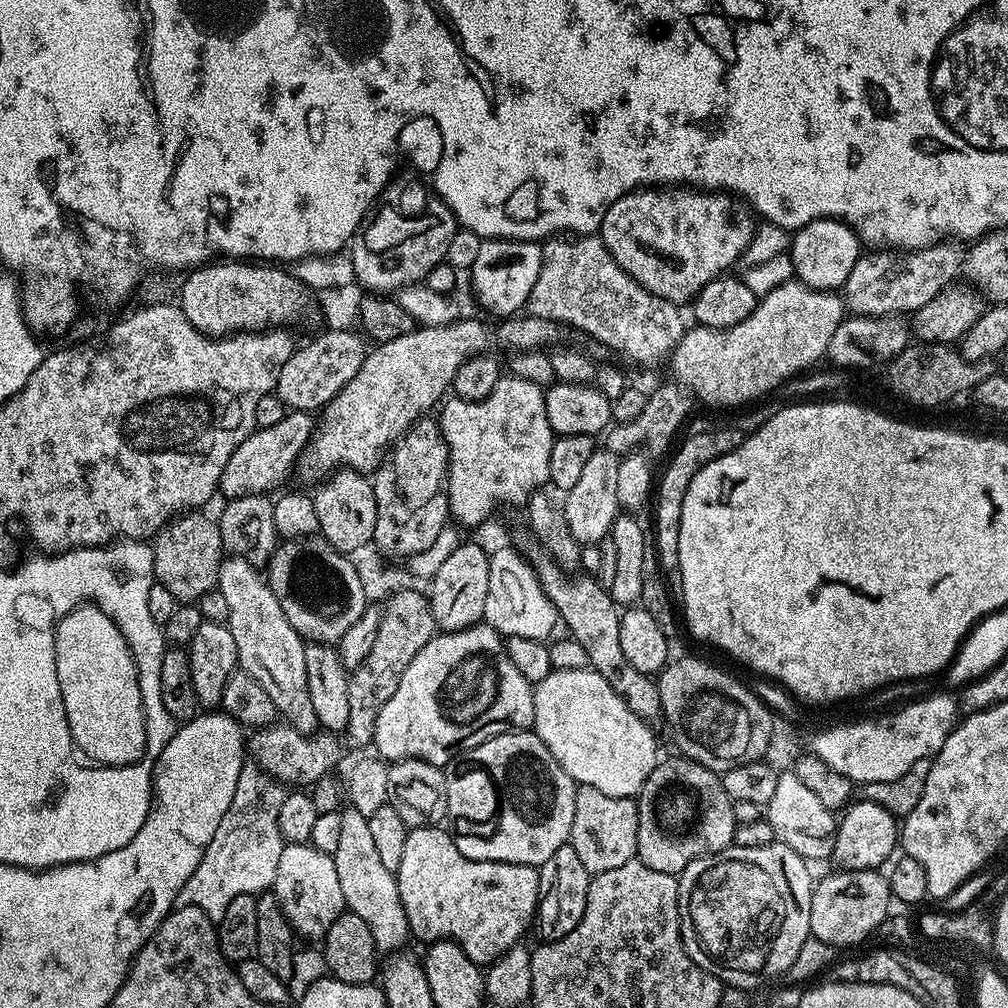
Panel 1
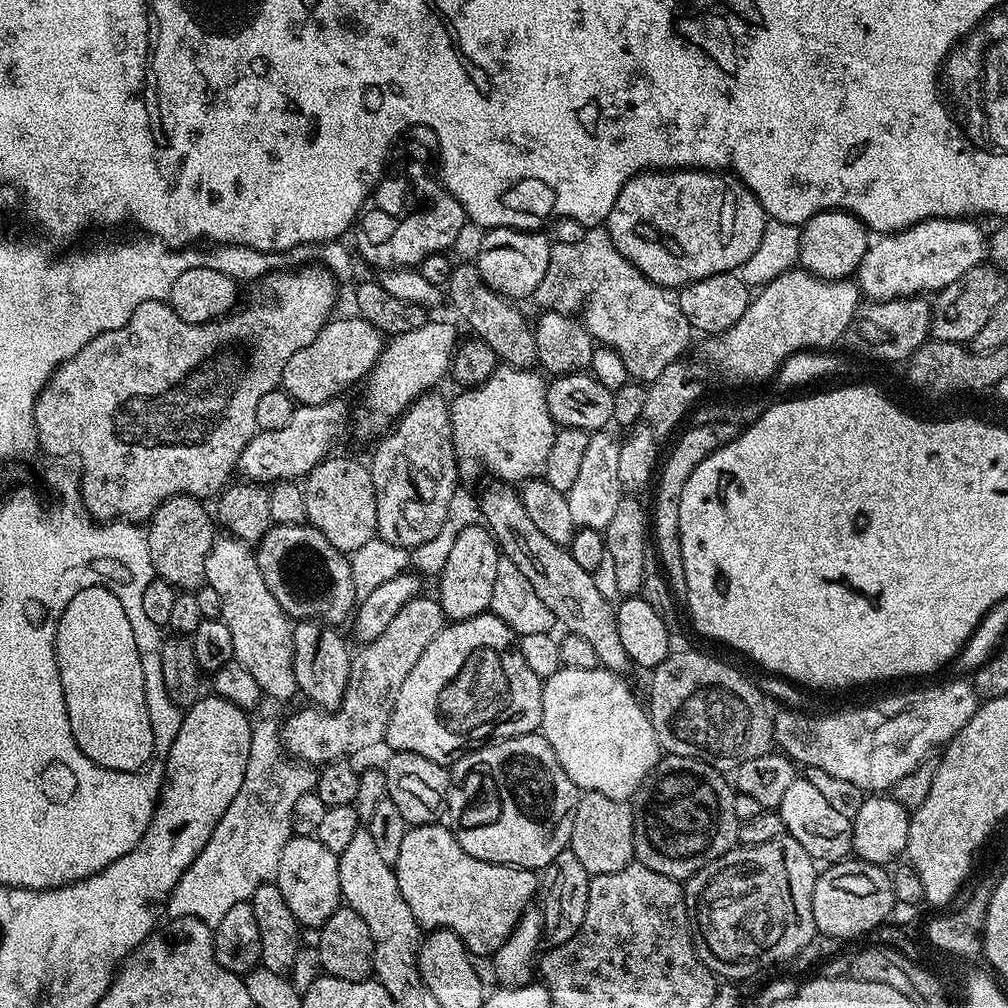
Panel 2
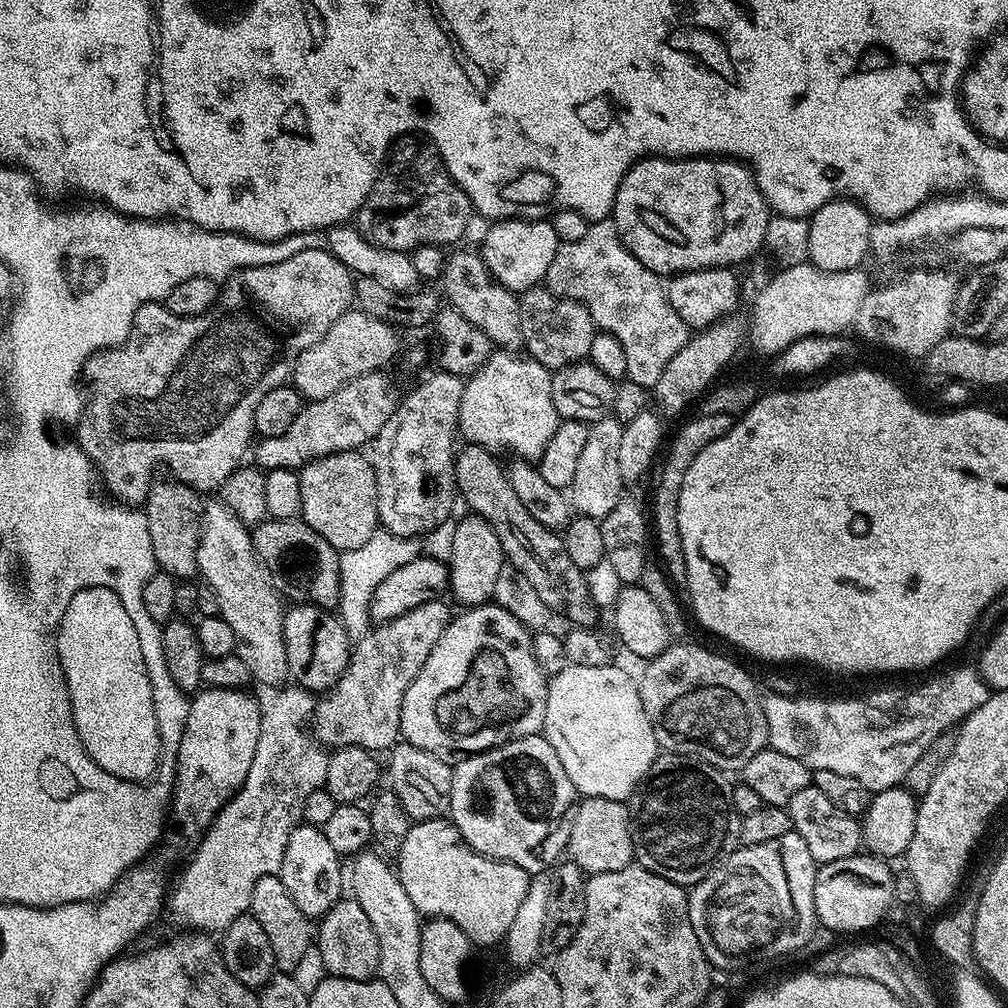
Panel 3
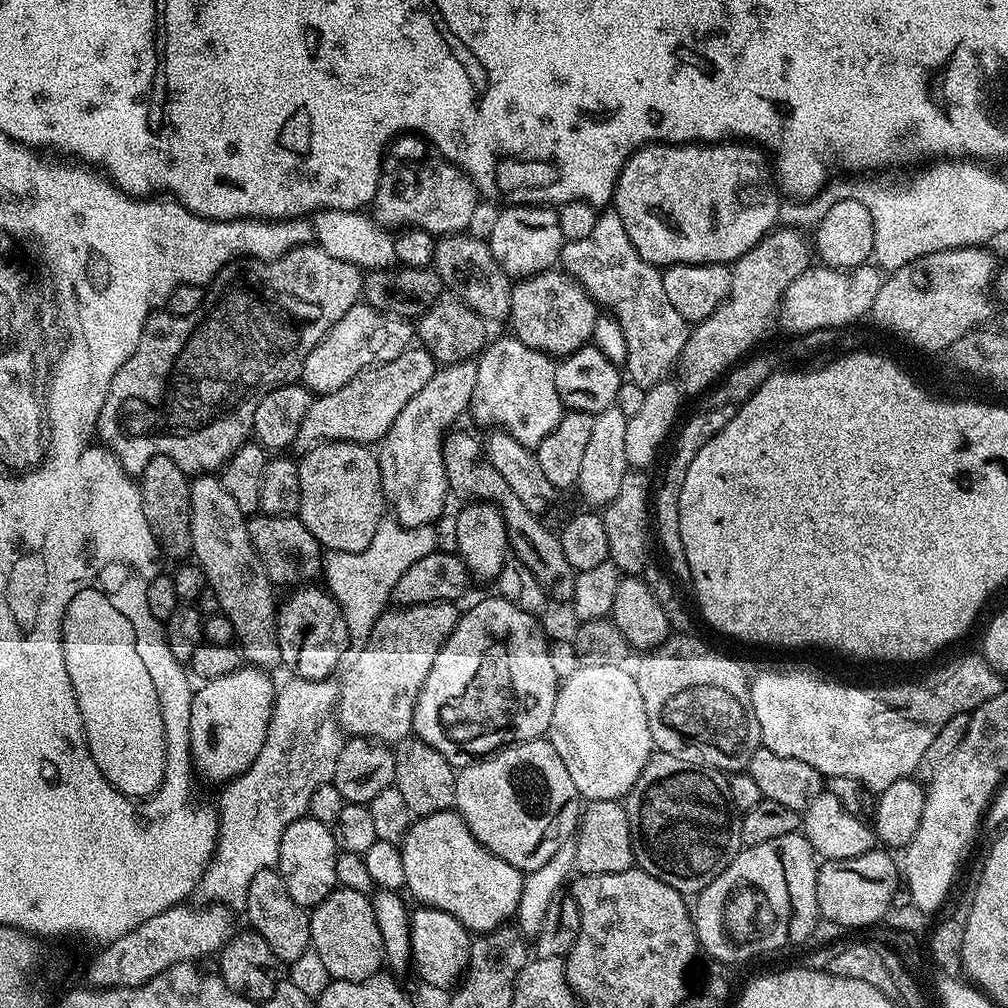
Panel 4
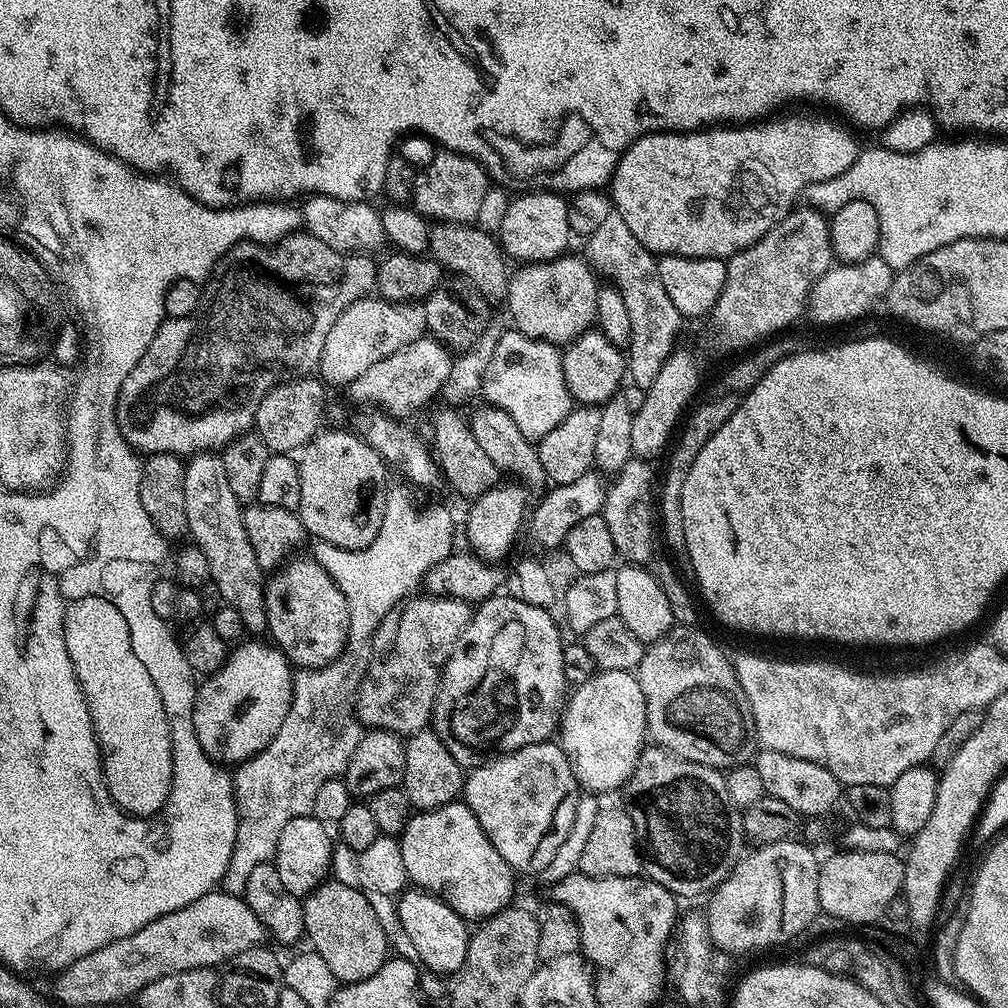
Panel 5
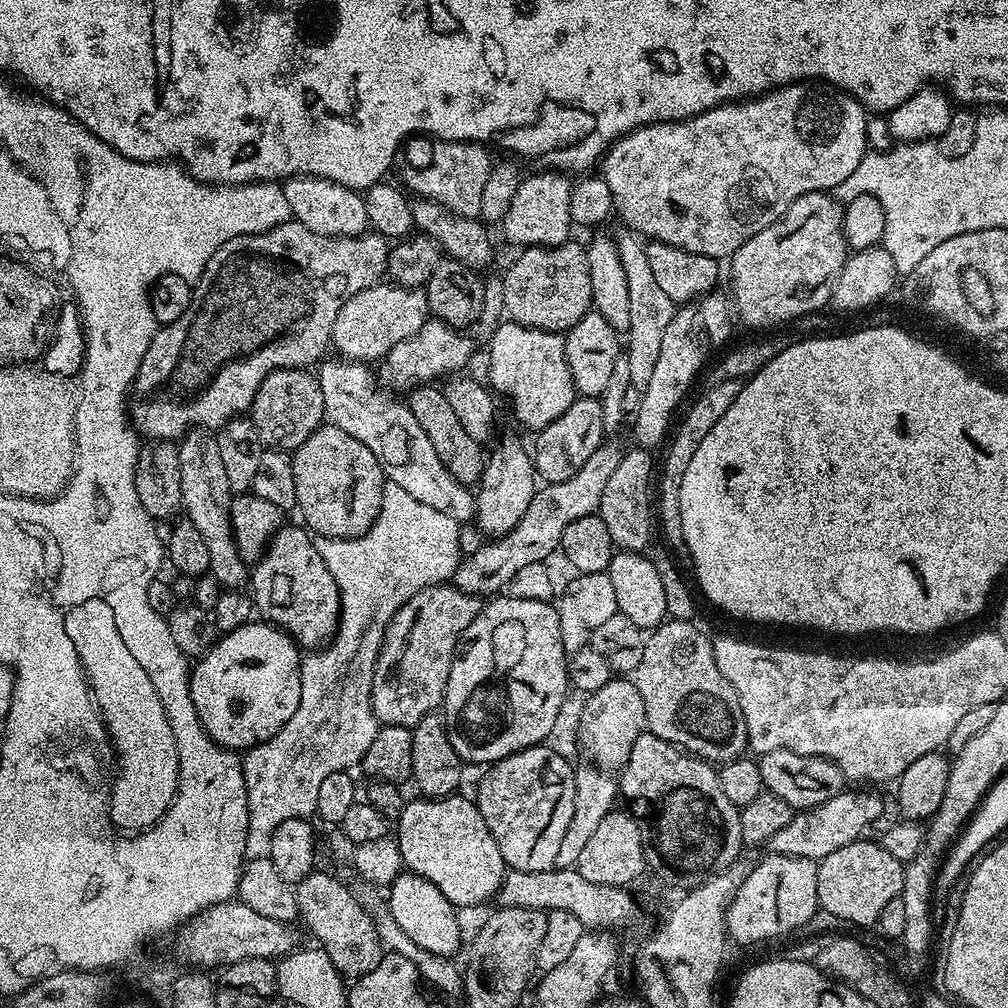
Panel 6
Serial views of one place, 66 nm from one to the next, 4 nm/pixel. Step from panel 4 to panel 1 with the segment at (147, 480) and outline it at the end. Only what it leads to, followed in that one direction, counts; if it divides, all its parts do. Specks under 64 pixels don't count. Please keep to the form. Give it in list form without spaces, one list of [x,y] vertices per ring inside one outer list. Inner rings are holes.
[[[188,510],[173,516],[150,544],[155,583],[166,586],[177,602],[199,602],[202,594],[217,587],[224,543],[219,523],[202,513],[200,510]]]

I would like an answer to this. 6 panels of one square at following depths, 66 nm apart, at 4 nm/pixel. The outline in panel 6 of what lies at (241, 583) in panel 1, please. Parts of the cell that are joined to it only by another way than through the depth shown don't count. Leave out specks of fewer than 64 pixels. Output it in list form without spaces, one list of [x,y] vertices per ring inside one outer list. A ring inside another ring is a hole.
[[[192,429],[178,444],[179,470],[182,471],[182,512],[206,541],[210,550],[208,571],[222,586],[236,590],[249,579],[250,568],[238,554],[238,546],[232,533],[230,510],[234,493],[227,481],[226,466],[223,465],[221,450],[213,433],[205,429]]]

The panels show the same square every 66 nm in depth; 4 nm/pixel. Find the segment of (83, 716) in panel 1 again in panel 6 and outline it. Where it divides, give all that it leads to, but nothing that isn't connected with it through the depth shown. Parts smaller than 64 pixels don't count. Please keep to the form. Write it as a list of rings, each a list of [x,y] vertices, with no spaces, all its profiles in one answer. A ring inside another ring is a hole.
[[[97,600],[67,609],[64,613],[66,634],[78,650],[80,665],[99,709],[100,719],[116,756],[116,781],[111,781],[108,819],[113,828],[124,834],[135,834],[153,828],[166,814],[176,797],[180,777],[180,755],[174,742],[174,730],[162,710],[162,698],[119,637],[106,602]]]

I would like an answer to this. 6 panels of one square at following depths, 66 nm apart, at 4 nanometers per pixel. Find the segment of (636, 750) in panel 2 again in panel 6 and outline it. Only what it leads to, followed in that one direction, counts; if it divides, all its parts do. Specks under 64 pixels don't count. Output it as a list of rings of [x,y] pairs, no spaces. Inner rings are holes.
[[[613,678],[602,690],[587,697],[580,712],[580,744],[593,765],[616,770],[628,760],[634,742],[645,731],[644,703],[635,683],[628,678]]]

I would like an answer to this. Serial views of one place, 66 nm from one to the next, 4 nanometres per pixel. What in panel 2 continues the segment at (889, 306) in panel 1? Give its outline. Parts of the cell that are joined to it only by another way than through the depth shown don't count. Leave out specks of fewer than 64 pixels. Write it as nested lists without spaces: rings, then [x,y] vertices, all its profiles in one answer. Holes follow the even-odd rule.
[[[933,218],[902,232],[880,234],[869,243],[854,280],[869,301],[897,300],[903,296],[937,294],[962,278],[972,267],[985,263],[989,237],[972,218]]]

